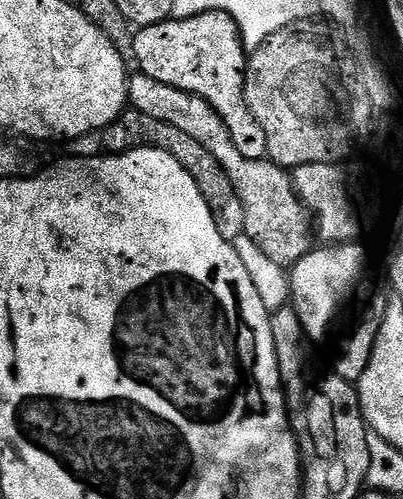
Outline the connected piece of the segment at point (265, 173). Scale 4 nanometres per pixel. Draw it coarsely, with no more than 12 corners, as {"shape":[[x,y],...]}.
{"shape":[[129,77],[129,104],[215,154],[245,235],[283,266],[314,247],[292,175],[243,158],[223,118],[187,90]]}

